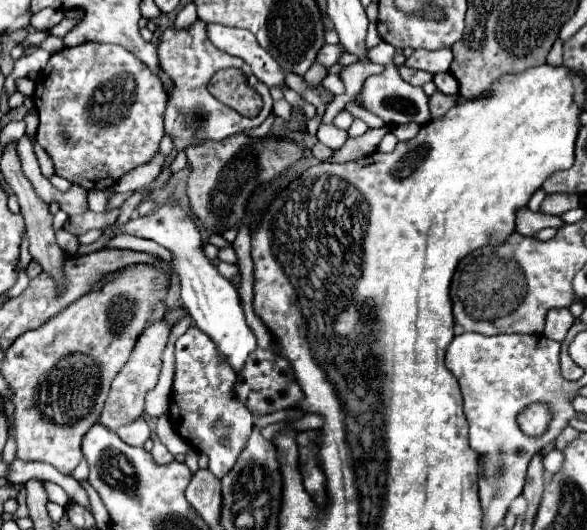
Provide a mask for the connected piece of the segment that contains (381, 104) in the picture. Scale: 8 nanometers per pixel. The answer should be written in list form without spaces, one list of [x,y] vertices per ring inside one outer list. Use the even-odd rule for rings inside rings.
[[[381,42],[381,44],[375,46],[373,50],[369,50],[369,60],[371,60],[371,62],[381,62],[381,64],[385,64],[385,72],[379,74],[379,76],[369,76],[369,78],[363,82],[363,88],[361,88],[361,92],[359,92],[359,106],[365,108],[365,110],[371,112],[371,114],[383,118],[383,120],[385,120],[387,124],[391,124],[391,126],[393,126],[393,124],[407,124],[407,122],[417,122],[417,124],[421,126],[421,124],[425,124],[425,122],[431,120],[431,116],[429,116],[429,104],[427,104],[429,98],[427,98],[427,94],[423,92],[423,88],[415,88],[415,86],[407,84],[407,82],[399,76],[395,64],[391,62],[393,54],[395,54],[395,48],[391,48],[391,46],[385,44],[385,42]]]

